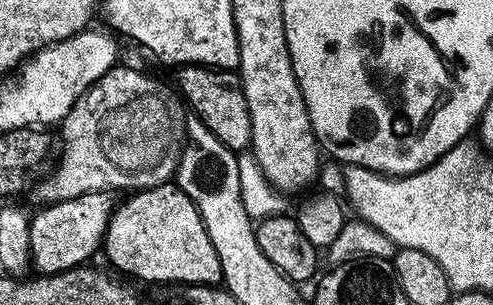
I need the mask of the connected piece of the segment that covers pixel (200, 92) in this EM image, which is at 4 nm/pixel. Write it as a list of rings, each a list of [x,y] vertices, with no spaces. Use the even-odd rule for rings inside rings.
[[[184,64],[178,69],[174,87],[194,115],[226,148],[239,154],[251,144],[253,109],[243,93],[243,81],[234,71],[202,64]]]

